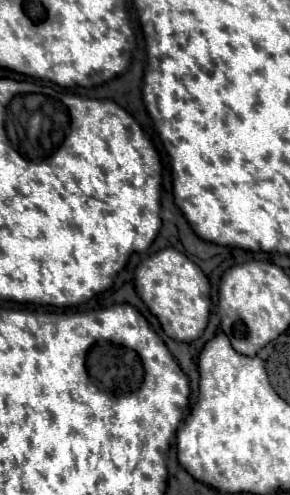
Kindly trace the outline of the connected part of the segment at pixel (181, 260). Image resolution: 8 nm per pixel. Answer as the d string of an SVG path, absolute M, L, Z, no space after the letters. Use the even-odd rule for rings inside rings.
M164 248L136 268L136 292L158 318L166 336L176 342L192 342L202 336L210 316L210 282L204 272L174 248Z

